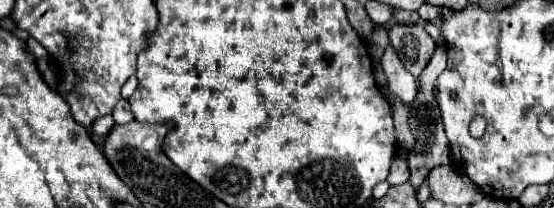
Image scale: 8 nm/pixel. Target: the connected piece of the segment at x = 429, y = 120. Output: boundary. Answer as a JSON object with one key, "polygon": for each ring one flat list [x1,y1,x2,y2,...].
{"polygon":[[438,46,432,60,428,62,428,66,418,76,420,92,414,100,414,104,410,106,410,130,412,130,412,134,416,134,416,146,408,152,408,164,410,164,412,176,428,174,428,170,432,170,434,166,440,166,440,164,452,164,448,138,446,138,442,118,440,118,440,108,438,108,438,102,434,100,434,94,432,94,436,78,444,72,444,66,446,66,446,48]]}

